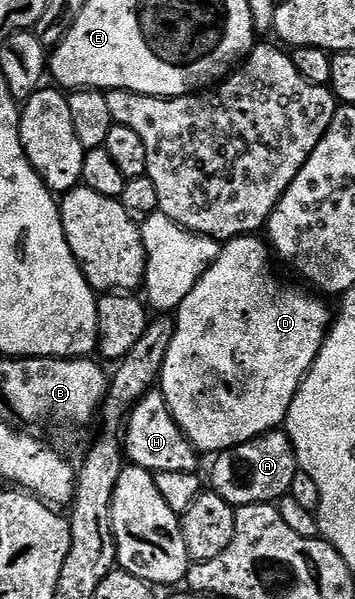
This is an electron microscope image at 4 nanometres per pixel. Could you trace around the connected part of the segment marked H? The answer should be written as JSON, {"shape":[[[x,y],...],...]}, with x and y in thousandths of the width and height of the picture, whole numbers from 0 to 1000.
{"shape":[[[448,649],[420,651],[411,663],[372,683],[369,691],[361,693],[344,736],[358,770],[375,778],[397,778],[403,785],[425,785],[431,793],[456,788],[546,791],[566,783],[561,780],[569,770],[566,760],[490,701],[462,659]]]}

